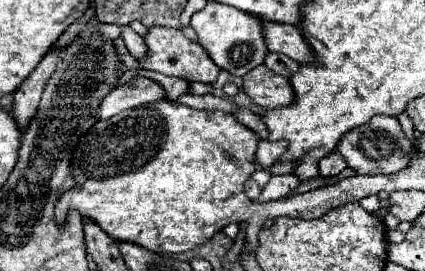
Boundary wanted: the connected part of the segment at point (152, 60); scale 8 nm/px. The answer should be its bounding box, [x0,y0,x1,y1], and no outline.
[136,27,220,85]

